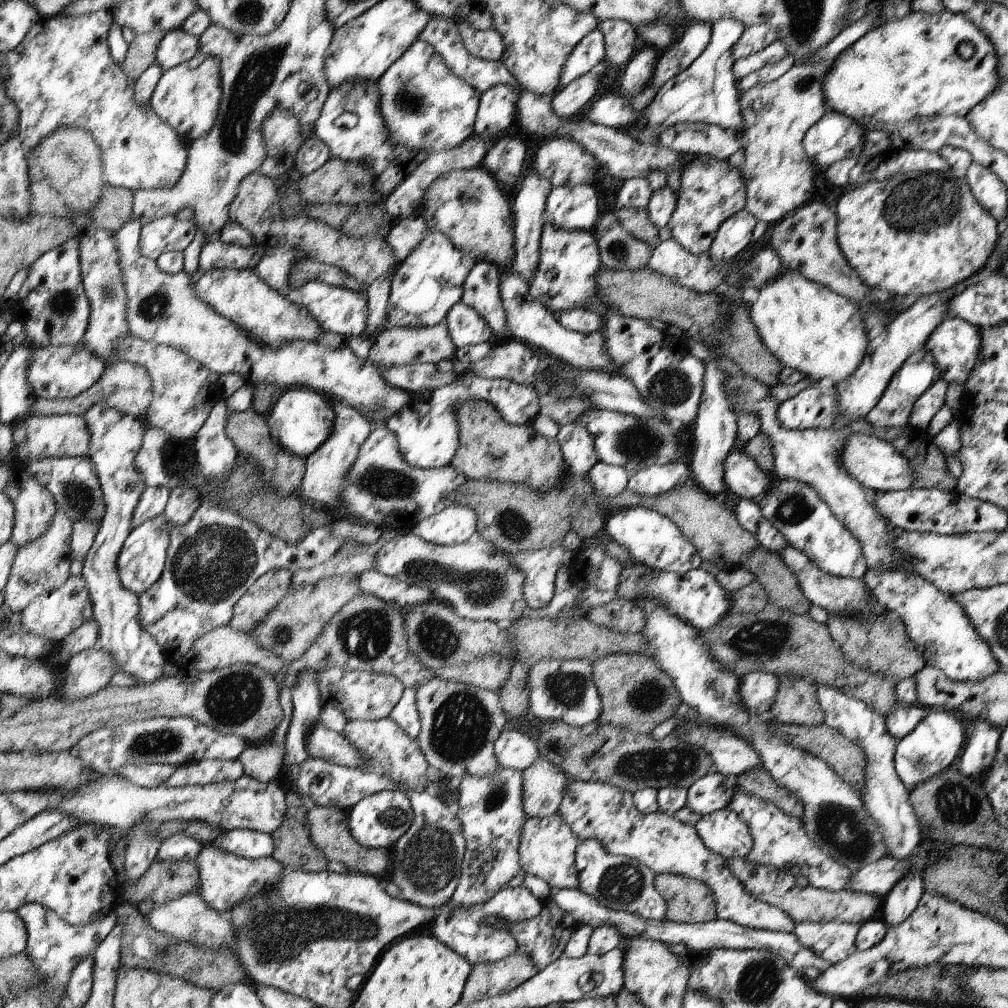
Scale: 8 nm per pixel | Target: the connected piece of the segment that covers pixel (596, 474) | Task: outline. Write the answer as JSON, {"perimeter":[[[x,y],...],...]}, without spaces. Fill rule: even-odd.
{"perimeter":[[[598,461],[587,474],[587,478],[599,497],[613,499],[626,490],[630,474],[621,466]]]}

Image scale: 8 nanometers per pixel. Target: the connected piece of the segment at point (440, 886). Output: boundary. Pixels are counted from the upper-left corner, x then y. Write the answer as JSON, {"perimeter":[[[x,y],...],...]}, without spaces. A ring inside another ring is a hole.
{"perimeter":[[[404,791],[414,806],[415,820],[392,851],[391,881],[399,888],[400,897],[417,905],[439,909],[446,905],[460,882],[466,850],[463,828],[455,807],[428,791]]]}

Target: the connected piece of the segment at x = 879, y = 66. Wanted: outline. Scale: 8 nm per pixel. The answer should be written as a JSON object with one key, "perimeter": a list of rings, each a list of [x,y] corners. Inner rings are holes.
{"perimeter":[[[942,11],[940,14],[926,14],[923,12],[912,12],[903,19],[897,21],[886,21],[872,29],[865,35],[862,35],[857,41],[854,41],[846,50],[843,50],[833,62],[833,65],[824,75],[823,78],[823,95],[825,100],[825,108],[834,113],[845,114],[848,118],[856,121],[866,130],[884,131],[894,133],[896,130],[904,128],[916,119],[933,119],[937,116],[960,115],[966,117],[970,109],[973,109],[979,102],[982,102],[997,87],[997,56],[993,49],[992,43],[983,32],[962,13],[951,13],[950,11]],[[960,42],[972,42],[975,52],[968,60],[962,59],[957,51]]]}

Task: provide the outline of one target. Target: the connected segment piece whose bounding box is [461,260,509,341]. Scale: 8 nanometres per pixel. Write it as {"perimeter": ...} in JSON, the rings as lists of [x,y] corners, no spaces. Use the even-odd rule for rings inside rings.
{"perimeter":[[[488,261],[476,262],[463,284],[461,301],[484,317],[495,340],[508,338],[507,318],[499,291],[500,268]]]}

